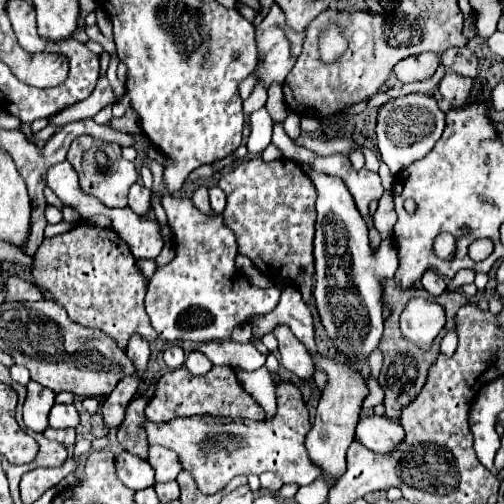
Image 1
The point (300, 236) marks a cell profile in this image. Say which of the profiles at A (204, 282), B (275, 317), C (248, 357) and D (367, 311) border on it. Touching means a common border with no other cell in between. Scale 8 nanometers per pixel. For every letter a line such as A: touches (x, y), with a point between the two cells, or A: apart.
A: touches (231, 232)
B: touches (299, 292)
C: apart
D: touches (314, 227)

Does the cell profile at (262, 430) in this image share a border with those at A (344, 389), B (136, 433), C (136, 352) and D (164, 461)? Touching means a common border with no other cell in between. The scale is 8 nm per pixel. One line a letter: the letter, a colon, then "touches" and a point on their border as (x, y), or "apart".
A: touches (308, 452)
B: touches (146, 432)
C: apart
D: touches (171, 450)

